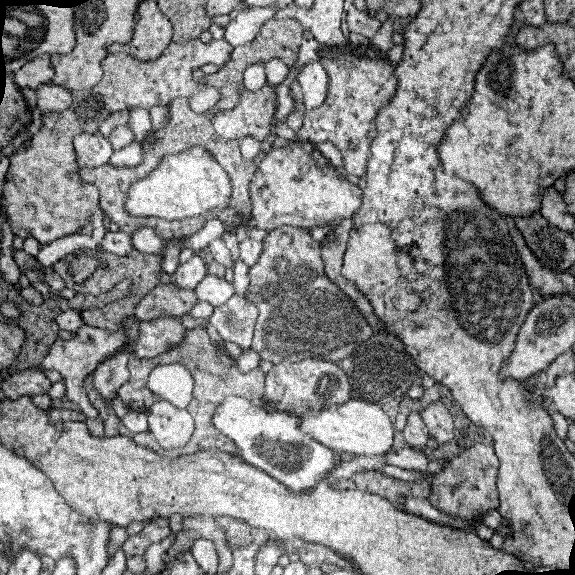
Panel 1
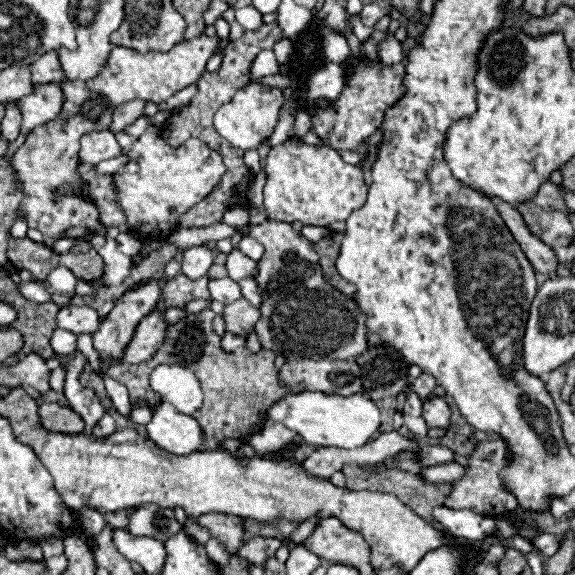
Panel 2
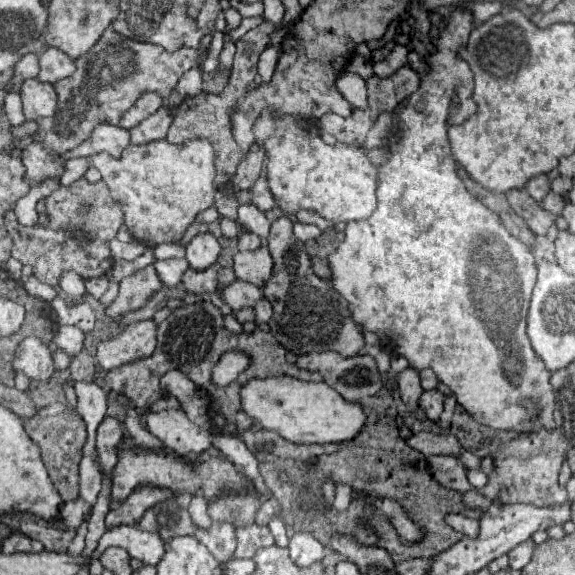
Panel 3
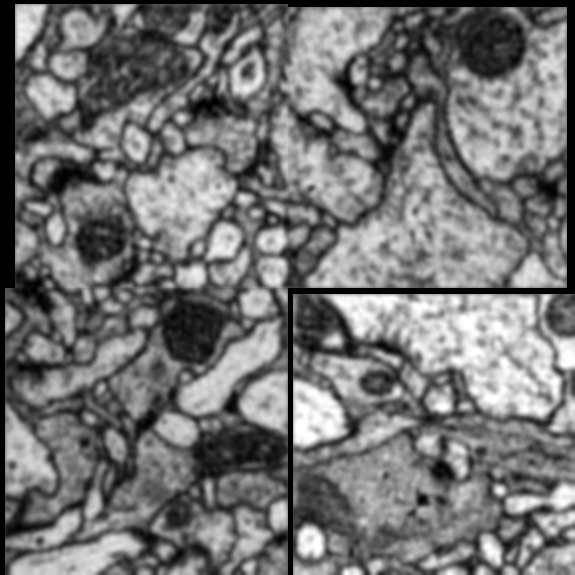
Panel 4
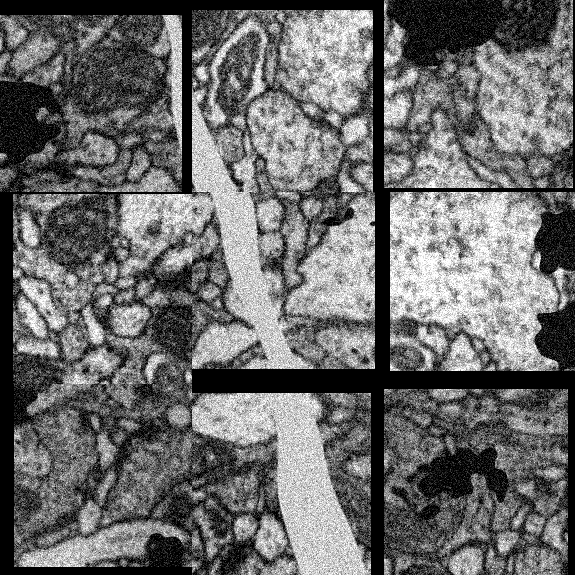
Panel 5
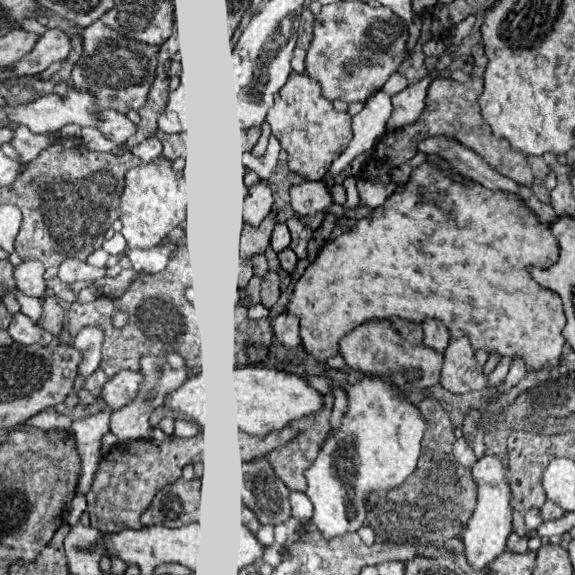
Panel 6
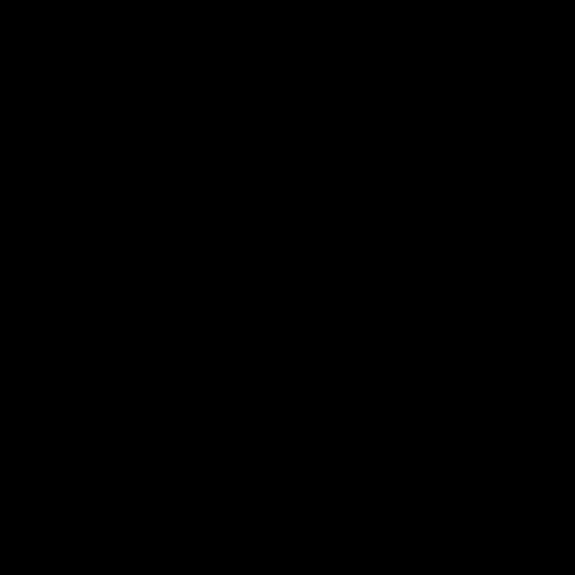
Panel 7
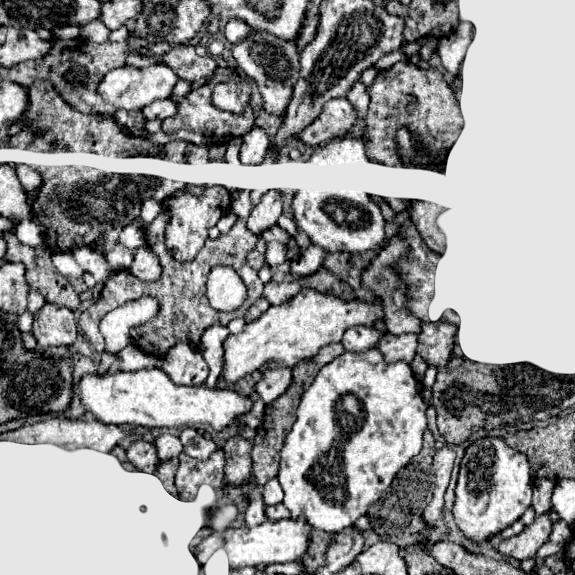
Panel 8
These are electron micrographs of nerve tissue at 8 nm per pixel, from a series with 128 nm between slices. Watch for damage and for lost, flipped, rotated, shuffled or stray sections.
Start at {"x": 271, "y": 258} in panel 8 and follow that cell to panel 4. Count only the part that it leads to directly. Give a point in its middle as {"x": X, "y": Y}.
{"x": 269, "y": 241}

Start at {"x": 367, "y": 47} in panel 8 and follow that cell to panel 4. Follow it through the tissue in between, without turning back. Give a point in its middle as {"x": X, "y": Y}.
{"x": 307, "y": 63}

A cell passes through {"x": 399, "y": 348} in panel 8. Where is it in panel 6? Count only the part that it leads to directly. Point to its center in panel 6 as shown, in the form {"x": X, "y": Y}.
{"x": 376, "y": 350}

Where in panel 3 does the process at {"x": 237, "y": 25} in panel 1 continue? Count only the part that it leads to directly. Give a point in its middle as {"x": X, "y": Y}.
{"x": 248, "y": 11}

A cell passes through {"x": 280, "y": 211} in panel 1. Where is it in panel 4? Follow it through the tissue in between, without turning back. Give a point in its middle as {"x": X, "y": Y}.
{"x": 293, "y": 161}

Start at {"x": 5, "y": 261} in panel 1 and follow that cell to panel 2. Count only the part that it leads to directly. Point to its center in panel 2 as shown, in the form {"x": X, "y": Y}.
{"x": 43, "y": 106}

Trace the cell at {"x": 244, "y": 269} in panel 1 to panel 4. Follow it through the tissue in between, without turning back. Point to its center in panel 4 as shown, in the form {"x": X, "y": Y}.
{"x": 206, "y": 396}

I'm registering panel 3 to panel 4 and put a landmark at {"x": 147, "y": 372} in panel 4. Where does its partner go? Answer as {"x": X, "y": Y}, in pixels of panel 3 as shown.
{"x": 142, "y": 372}

